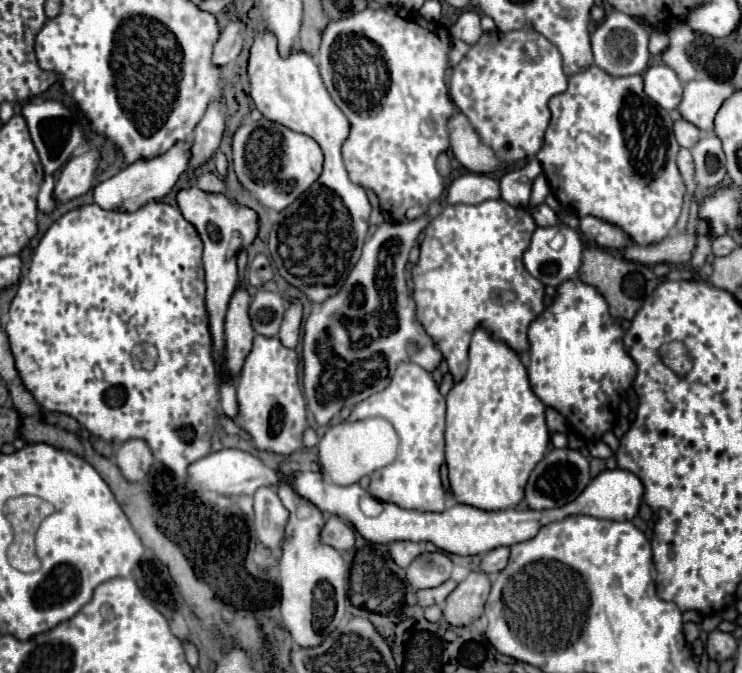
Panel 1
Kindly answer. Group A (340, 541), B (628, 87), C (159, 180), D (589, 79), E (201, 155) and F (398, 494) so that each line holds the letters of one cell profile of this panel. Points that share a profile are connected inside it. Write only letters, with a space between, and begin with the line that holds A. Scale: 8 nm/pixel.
A
B D
C
E
F

